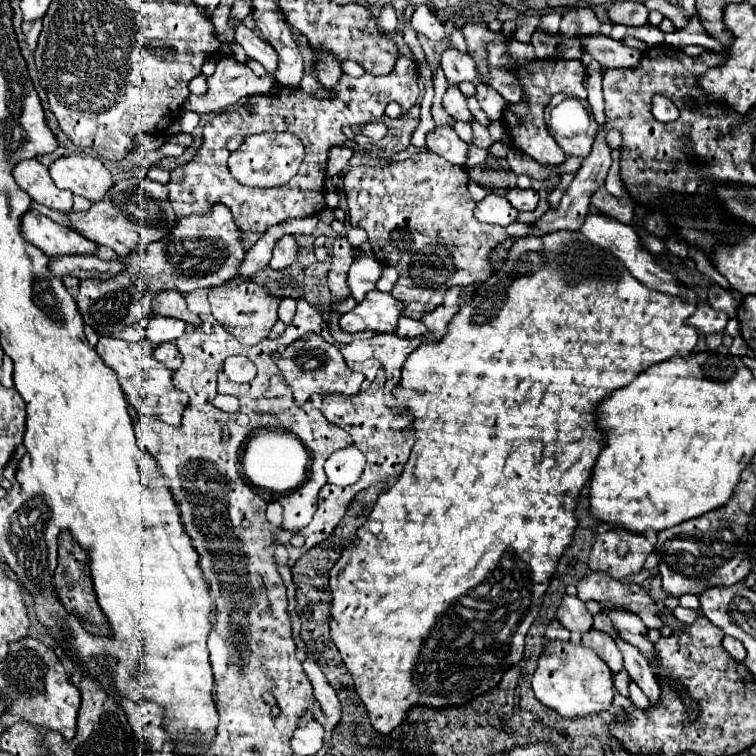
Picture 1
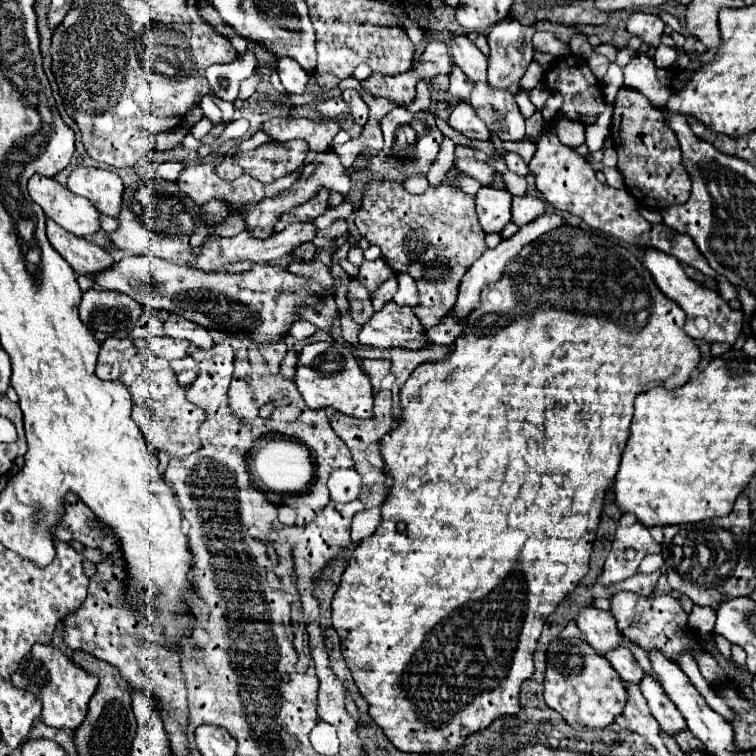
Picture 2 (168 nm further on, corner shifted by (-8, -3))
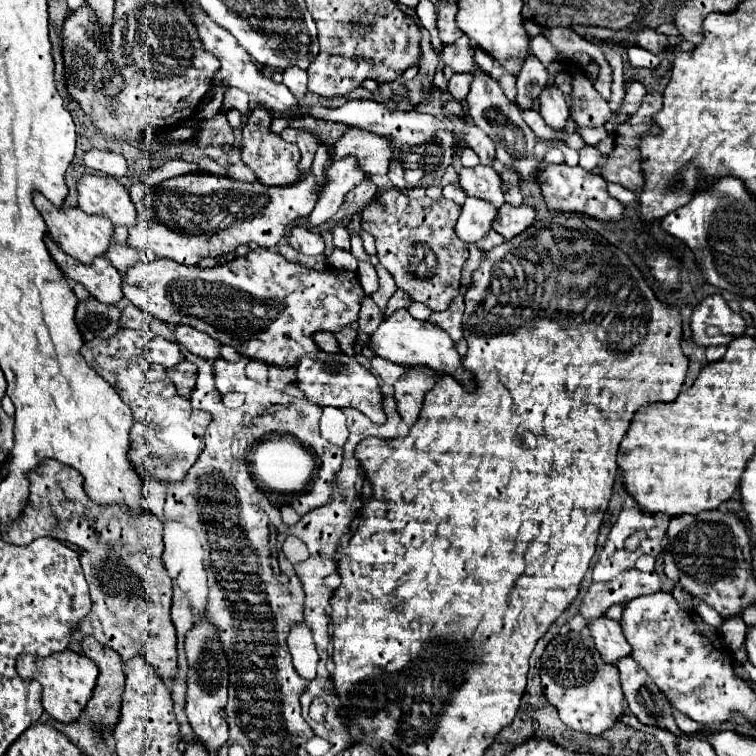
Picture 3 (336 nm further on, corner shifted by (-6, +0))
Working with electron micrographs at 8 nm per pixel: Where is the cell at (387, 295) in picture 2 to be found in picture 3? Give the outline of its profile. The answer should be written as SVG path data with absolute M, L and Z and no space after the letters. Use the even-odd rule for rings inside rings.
M396 289L396 293L390 297L390 301L388 301L388 305L386 305L386 311L384 311L384 315L390 315L390 313L394 313L396 309L400 309L400 307L408 307L410 305L410 297L408 297L408 293L404 293L402 289Z

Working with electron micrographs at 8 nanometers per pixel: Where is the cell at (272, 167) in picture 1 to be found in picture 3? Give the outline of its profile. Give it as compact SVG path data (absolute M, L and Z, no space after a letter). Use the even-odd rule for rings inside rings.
M256 115L256 117L248 117L242 133L244 133L244 141L242 141L242 161L256 173L258 181L264 185L290 185L296 183L300 179L300 171L296 169L298 161L300 161L300 151L296 143L286 143L282 137L270 133L270 121L272 115Z

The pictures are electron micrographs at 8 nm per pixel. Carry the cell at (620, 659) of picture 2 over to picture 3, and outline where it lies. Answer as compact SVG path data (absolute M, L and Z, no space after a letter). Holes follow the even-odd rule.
M622 657L616 663L618 671L620 671L620 681L622 681L622 691L624 697L628 701L630 711L648 725L658 725L664 727L672 733L680 731L674 723L668 699L664 697L664 693L660 695L660 691L646 691L646 685L650 683L648 675L644 673L644 669L640 669L640 665L636 665L636 661L632 661L632 657Z

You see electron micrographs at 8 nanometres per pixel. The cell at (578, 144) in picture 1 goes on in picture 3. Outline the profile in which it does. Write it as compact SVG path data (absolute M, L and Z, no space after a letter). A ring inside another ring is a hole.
M548 87L540 93L540 115L556 131L564 131L568 123L568 105L558 87Z

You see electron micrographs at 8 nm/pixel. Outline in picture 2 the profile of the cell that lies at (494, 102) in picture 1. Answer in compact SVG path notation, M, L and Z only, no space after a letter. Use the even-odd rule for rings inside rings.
M506 20L496 24L488 32L490 56L488 56L488 76L490 86L516 90L520 78L524 76L528 64L534 58L532 36L534 26L524 26L518 20Z

